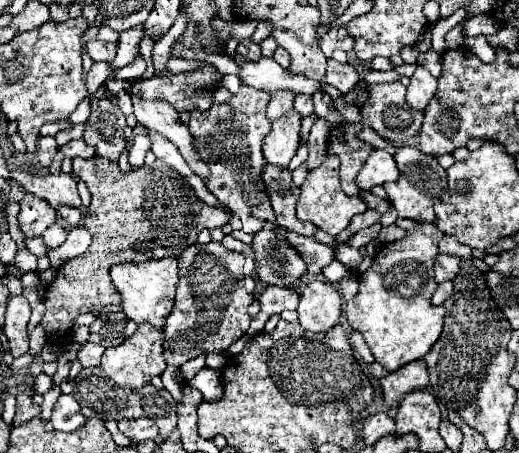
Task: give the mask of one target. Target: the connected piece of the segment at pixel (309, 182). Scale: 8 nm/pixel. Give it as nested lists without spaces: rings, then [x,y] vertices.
[[[327,157],[321,167],[309,171],[303,187],[301,187],[301,197],[297,203],[297,217],[301,221],[313,223],[317,229],[327,231],[329,235],[339,235],[353,219],[357,213],[365,213],[367,205],[361,197],[349,197],[341,189],[341,179],[339,179],[339,159]]]

